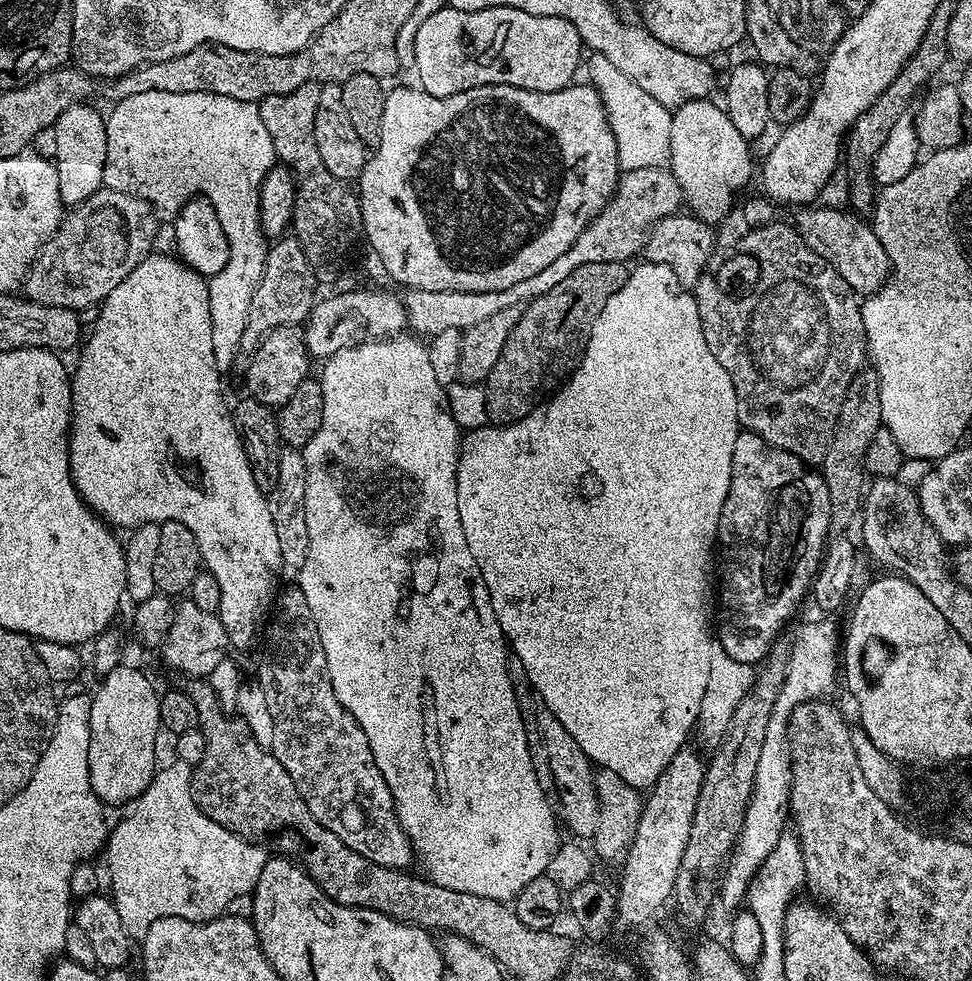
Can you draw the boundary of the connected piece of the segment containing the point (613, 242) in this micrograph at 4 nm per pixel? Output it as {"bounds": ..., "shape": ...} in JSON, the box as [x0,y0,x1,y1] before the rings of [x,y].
{"bounds":[402,167,682,337],"shape":[[[667,167],[652,169],[630,169],[625,171],[616,184],[616,192],[608,205],[578,234],[574,246],[566,250],[550,266],[538,270],[530,278],[498,291],[428,291],[417,288],[407,289],[402,296],[408,315],[409,329],[420,336],[432,337],[445,330],[458,329],[463,332],[475,323],[498,314],[510,306],[524,306],[542,294],[547,294],[558,282],[566,279],[566,274],[574,274],[578,266],[590,262],[631,261],[631,256],[639,257],[648,238],[648,232],[658,221],[667,216],[677,215],[682,208],[682,197],[678,182]]]}

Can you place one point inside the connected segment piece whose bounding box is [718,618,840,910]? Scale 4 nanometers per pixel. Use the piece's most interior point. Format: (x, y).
(812, 671)

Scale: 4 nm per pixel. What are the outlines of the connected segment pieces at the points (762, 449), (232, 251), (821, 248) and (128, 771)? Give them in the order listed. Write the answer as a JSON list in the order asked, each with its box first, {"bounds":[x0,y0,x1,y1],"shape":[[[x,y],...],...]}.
[{"bounds":[718,430,832,666],"shape":[[[742,430],[734,442],[734,458],[730,474],[730,490],[726,494],[726,502],[722,506],[722,514],[718,522],[718,552],[724,555],[724,589],[718,592],[718,643],[724,647],[730,658],[737,662],[746,662],[753,666],[759,665],[768,656],[776,637],[785,631],[788,619],[796,612],[796,607],[809,595],[812,581],[816,579],[816,571],[820,569],[820,561],[824,557],[826,545],[830,539],[832,515],[830,514],[830,494],[826,490],[826,482],[819,471],[811,472],[809,465],[799,460],[786,450],[778,450],[770,446],[761,436]]]},{"bounds":[104,90,277,370],"shape":[[[149,90],[146,94],[134,94],[134,98],[122,98],[115,105],[116,108],[111,113],[107,113],[104,125],[106,126],[106,162],[104,163],[104,187],[115,192],[125,192],[127,196],[137,196],[140,200],[151,204],[157,213],[170,212],[176,214],[180,211],[188,200],[192,197],[204,197],[213,204],[217,212],[220,231],[223,239],[228,239],[226,246],[227,263],[230,268],[236,272],[248,272],[248,285],[246,288],[232,288],[228,296],[213,295],[212,305],[210,306],[210,326],[214,330],[214,362],[217,368],[227,370],[235,362],[236,356],[240,352],[240,343],[242,334],[246,330],[246,318],[250,310],[250,298],[254,298],[254,290],[258,290],[258,282],[262,278],[262,270],[266,262],[266,254],[269,245],[264,244],[266,233],[262,227],[262,213],[260,211],[260,189],[264,186],[264,179],[268,176],[268,171],[277,163],[274,142],[270,142],[270,134],[266,131],[266,125],[262,123],[262,114],[260,113],[259,103],[250,100],[239,100],[238,98],[226,98],[222,94],[213,92],[191,92],[190,94],[166,94],[162,90]]]},{"bounds":[794,211,885,294],"shape":[[[811,211],[804,212],[794,222],[796,233],[803,237],[804,243],[814,254],[818,254],[835,272],[842,274],[842,278],[852,287],[853,292],[861,294],[871,288],[876,288],[880,280],[884,279],[885,264],[884,252],[872,233],[861,228],[856,221],[839,213]]]},{"bounds":[87,664,162,806],"shape":[[[121,664],[114,670],[105,673],[101,680],[103,680],[102,684],[99,686],[97,692],[93,693],[90,710],[90,744],[87,747],[87,769],[90,770],[90,786],[102,804],[111,806],[111,804],[126,803],[125,805],[127,805],[128,803],[134,802],[145,792],[158,770],[158,763],[156,764],[156,744],[158,742],[158,734],[162,732],[160,722],[160,696],[149,678],[142,671],[127,666],[127,664]]]}]

